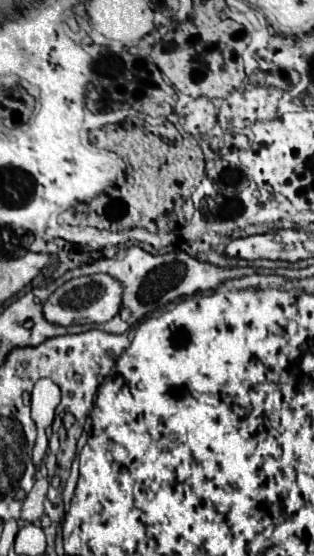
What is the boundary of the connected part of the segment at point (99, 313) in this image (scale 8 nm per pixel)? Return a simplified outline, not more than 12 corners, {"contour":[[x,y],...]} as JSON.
{"contour":[[110,274],[64,282],[46,302],[52,324],[102,324],[122,306]]}

